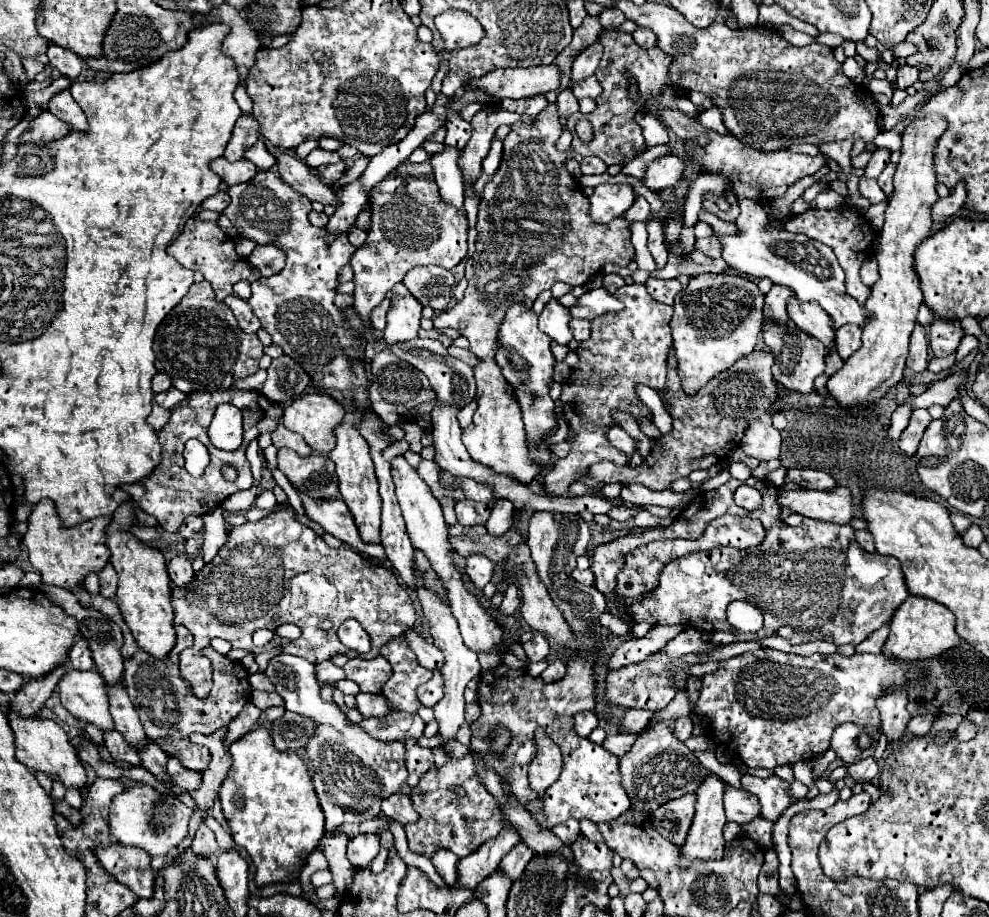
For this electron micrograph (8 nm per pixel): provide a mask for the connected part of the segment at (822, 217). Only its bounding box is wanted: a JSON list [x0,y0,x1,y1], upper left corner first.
[785,206,877,304]

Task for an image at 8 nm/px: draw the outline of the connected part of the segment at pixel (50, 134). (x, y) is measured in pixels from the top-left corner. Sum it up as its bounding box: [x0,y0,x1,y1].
[19,112,69,144]

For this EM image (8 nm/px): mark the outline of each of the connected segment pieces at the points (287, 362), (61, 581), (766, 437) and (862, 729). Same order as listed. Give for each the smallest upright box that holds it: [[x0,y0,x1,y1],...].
[[263,354,311,404],[23,500,113,590],[741,414,781,460],[831,724,881,764]]

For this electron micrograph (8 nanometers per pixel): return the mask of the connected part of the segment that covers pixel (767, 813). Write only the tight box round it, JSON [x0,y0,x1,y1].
[741,774,795,822]

